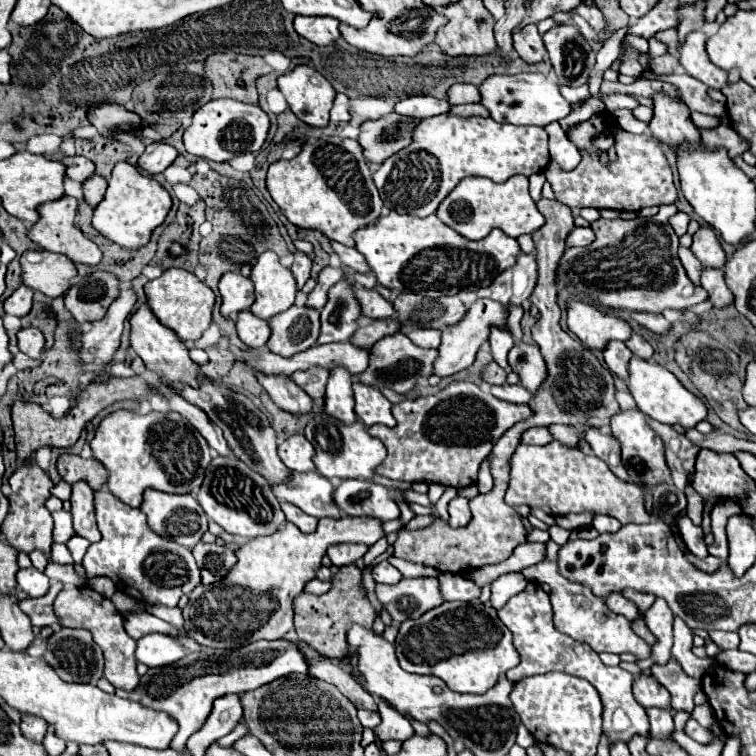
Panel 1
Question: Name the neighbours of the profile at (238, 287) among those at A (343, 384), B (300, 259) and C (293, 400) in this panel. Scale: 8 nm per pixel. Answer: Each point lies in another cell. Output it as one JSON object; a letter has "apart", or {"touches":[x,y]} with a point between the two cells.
{"A":"apart","B":"apart","C":"apart"}

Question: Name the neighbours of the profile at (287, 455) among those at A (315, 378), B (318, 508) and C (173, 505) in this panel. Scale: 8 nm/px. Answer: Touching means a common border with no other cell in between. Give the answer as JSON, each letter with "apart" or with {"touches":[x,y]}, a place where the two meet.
{"A":"apart","B":{"touches":[304,471]},"C":"apart"}

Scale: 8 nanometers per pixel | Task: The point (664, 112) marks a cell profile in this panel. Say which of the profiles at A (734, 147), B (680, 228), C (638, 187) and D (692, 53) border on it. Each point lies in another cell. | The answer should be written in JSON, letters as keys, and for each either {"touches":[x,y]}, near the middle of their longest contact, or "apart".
{"A":{"touches":[700,137]},"B":"apart","C":{"touches":[654,137]},"D":"apart"}

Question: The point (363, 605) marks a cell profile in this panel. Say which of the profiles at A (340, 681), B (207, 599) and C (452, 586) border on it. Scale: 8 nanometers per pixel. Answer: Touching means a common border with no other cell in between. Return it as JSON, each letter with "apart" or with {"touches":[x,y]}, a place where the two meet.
{"A":{"touches":[319,652]},"B":{"touches":[292,610]},"C":"apart"}

